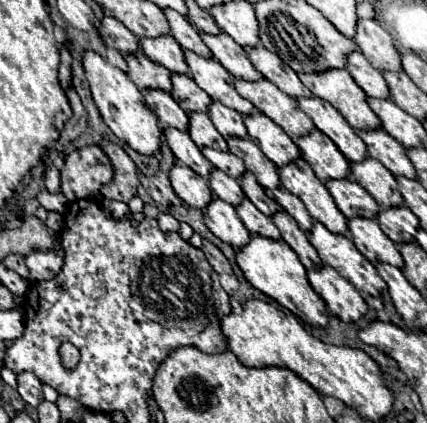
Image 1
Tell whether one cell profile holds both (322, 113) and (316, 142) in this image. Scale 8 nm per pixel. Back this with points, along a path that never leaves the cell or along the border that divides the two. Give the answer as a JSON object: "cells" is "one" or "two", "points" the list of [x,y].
{"cells":"two","points":[[315,128],[325,133],[325,136],[330,137],[333,144],[336,144],[336,147],[346,156],[346,159],[351,162]]}

